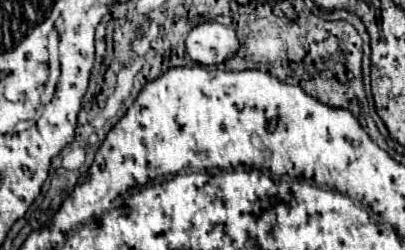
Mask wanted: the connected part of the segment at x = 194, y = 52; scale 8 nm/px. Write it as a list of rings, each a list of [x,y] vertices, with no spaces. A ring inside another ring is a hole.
[[[219,23],[197,25],[187,41],[187,53],[197,63],[223,63],[239,49],[239,39],[231,27]]]

